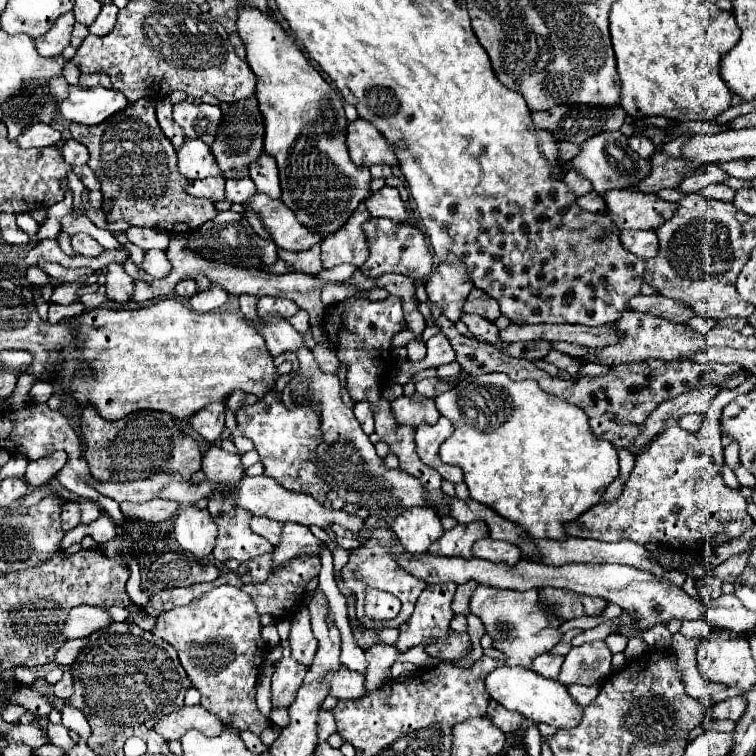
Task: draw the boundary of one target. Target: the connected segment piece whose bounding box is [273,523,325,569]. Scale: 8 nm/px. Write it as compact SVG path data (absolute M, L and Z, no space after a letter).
M285 523L283 525L283 533L281 533L281 543L279 547L275 547L275 561L273 561L273 569L285 565L287 561L291 561L297 555L321 555L321 549L325 547L323 541L319 541L309 527L305 525L297 525L297 523Z

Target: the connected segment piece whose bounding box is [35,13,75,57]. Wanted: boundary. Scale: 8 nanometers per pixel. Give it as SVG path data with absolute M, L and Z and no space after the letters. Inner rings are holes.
M73 13L63 15L61 19L57 19L57 23L49 29L49 33L45 37L41 37L41 39L35 41L37 53L41 57L57 57L57 55L61 55L63 49L71 41L71 29L73 29L73 25L75 25Z

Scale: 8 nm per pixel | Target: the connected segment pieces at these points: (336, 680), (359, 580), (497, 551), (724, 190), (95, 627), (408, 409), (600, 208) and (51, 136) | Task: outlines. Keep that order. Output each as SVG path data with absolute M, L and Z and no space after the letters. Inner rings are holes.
M339 669L337 673L329 673L325 683L331 685L331 695L337 699L353 699L357 701L365 691L365 677L347 669Z
M375 539L367 541L365 547L351 551L349 563L343 567L341 577L343 577L345 585L347 585L347 587L355 593L355 597L357 597L357 619L359 619L365 627L369 627L369 629L383 629L383 627L399 627L399 625L403 625L403 623L411 617L417 597L419 597L421 591L427 587L425 581L409 575L409 573L389 555L389 551L387 551L385 547L381 547ZM365 585L395 595L395 597L401 601L401 611L399 611L399 615L397 615L395 619L391 619L391 621L373 621L373 619L369 619L369 617L365 617L365 611L363 611L363 605L365 605Z
M481 539L473 545L473 555L479 559L487 559L493 563L517 563L523 553L517 545L507 543L507 541L497 541L497 539Z
M709 185L709 187L701 189L701 195L705 199L717 199L717 201L731 203L733 197L735 197L735 191L731 187L727 187L727 185Z
M79 605L79 607L73 607L73 613L69 613L69 621L63 627L63 637L65 639L89 637L91 633L109 627L111 623L113 619L105 607Z
M413 393L411 397L399 397L393 401L393 413L397 417L397 423L401 425L411 425L411 427L417 427L425 421L429 423L435 423L441 415L435 407L435 401L431 397L425 397L425 395L419 395L419 393Z
M589 191L587 195L579 197L579 199L577 199L577 203L579 203L579 207L581 207L581 209L591 211L591 213L605 213L605 211L607 211L603 197L601 197L599 193L595 193L595 191Z
M37 123L37 125L29 127L29 129L25 129L25 131L19 135L19 139L17 139L17 143L19 143L21 149L51 147L51 145L55 145L55 143L59 143L59 141L61 141L61 133L55 131L53 127L45 125L45 123Z

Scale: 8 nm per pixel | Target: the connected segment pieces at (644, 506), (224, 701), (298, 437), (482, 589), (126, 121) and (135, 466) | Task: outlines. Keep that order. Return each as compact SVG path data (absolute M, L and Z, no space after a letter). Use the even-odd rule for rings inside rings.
M669 419L665 425L665 431L647 447L645 453L641 453L635 461L635 467L631 471L631 477L621 493L619 499L613 503L595 505L587 513L583 513L573 523L567 523L567 533L571 537L581 539L599 539L599 541L621 541L629 539L641 545L647 543L661 543L671 549L687 549L695 551L695 547L711 543L711 545L723 545L735 537L739 537L743 531L753 527L753 519L749 517L745 509L747 501L737 489L729 489L721 475L717 465L713 463L711 449L703 447L695 433L683 431L675 419Z
M231 585L215 587L205 595L197 597L195 601L191 601L189 605L161 613L151 633L167 641L177 651L179 661L187 671L193 687L199 689L201 705L207 711L219 715L225 723L233 725L239 731L253 731L255 735L259 735L265 727L269 727L269 719L263 717L255 705L255 685L257 685L259 667L267 655L267 645L261 639L261 623L259 623L259 613L255 609L255 601L245 591Z
M269 391L255 405L245 405L235 415L237 427L241 433L253 441L255 451L259 453L259 461L265 467L265 475L277 479L285 489L313 495L319 503L325 503L329 485L317 475L317 445L323 441L319 419L309 407L293 407L287 409L279 401L277 391Z
M477 585L471 597L471 613L481 617L485 625L485 633L493 639L493 649L505 655L505 665L509 667L525 667L531 669L535 657L551 651L563 637L559 627L565 619L557 617L553 607L543 605L539 601L539 591L511 591L511 589L493 589L485 585Z
M139 99L117 113L117 131L115 121L105 121L97 127L73 123L69 131L75 141L89 149L91 157L87 165L97 175L101 193L113 201L113 207L107 211L107 221L125 219L135 227L187 233L217 215L213 201L185 193L187 179L177 169L175 149L155 119L155 103L151 99Z
M89 405L81 411L81 435L89 473L101 481L145 479L153 471L177 471L189 479L201 469L201 451L197 441L183 435L169 413L139 411L121 421L105 421L99 419L97 409Z

